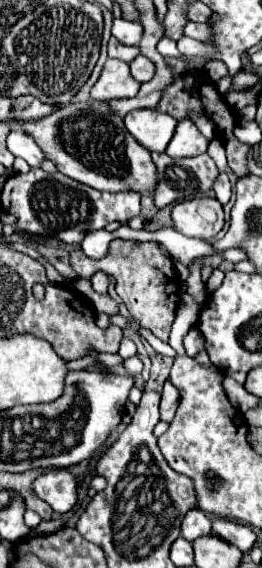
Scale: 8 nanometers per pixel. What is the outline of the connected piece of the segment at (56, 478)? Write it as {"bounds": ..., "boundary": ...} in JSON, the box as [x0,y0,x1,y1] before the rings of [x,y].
{"bounds":[32,468,78,514],"boundary":[[[54,468],[40,474],[32,482],[32,492],[58,514],[70,512],[78,502],[76,476],[66,468]]]}

